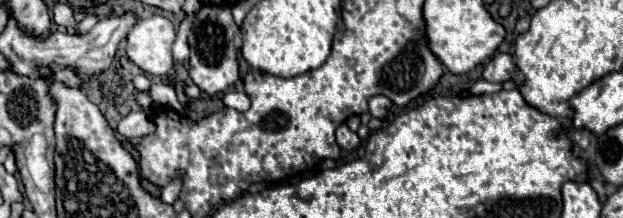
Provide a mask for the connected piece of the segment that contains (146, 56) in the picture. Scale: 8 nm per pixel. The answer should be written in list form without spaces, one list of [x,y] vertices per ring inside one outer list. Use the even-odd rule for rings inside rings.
[[[164,16],[142,18],[128,34],[128,56],[144,72],[152,76],[166,76],[174,68],[172,58],[174,38],[176,30],[168,18]]]

